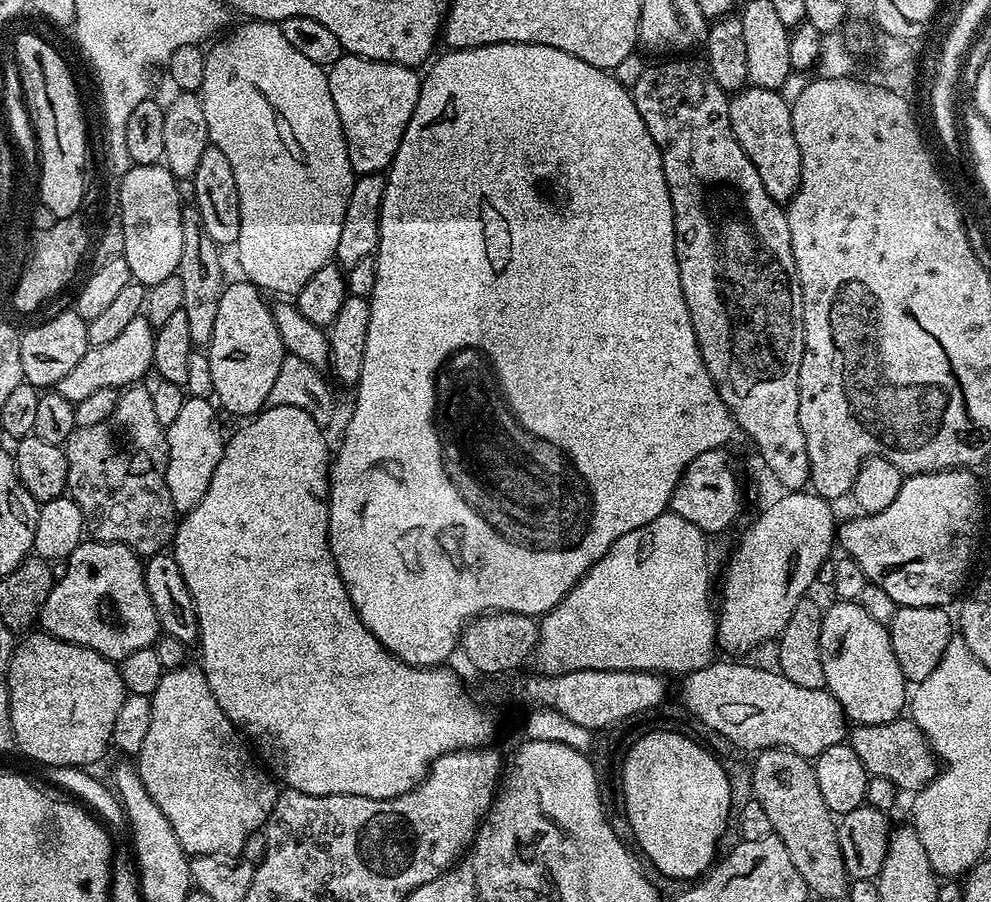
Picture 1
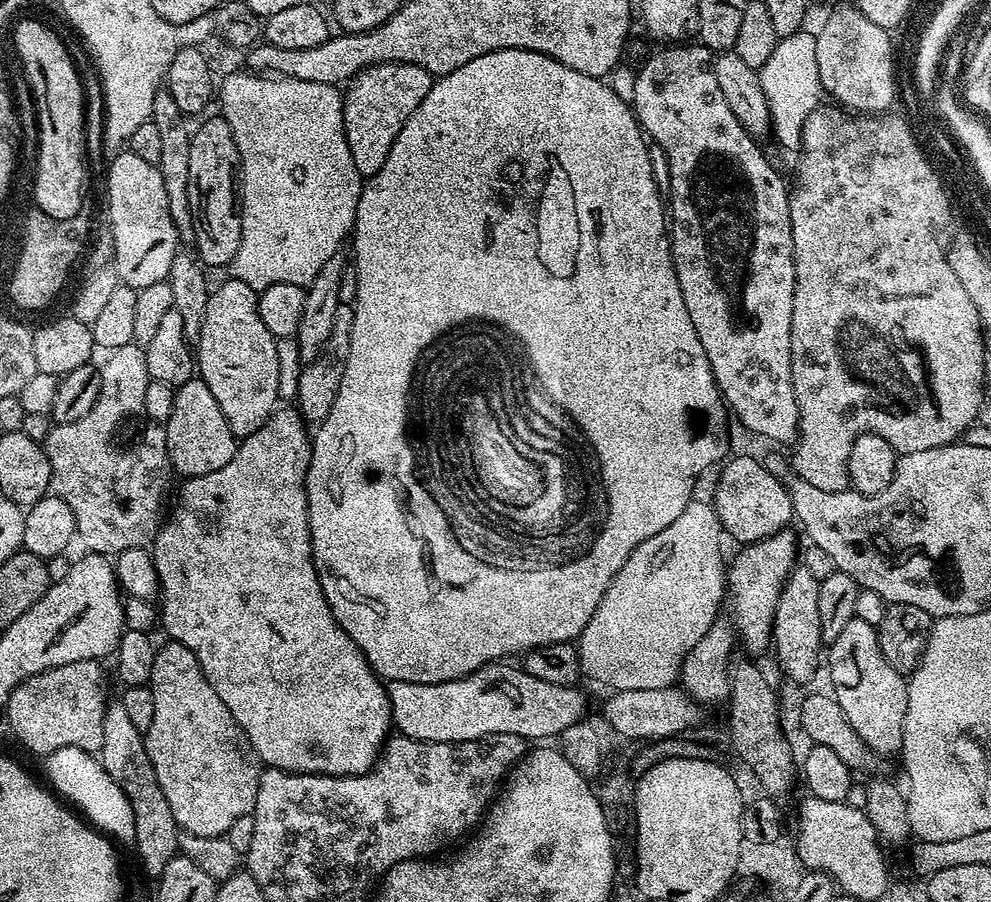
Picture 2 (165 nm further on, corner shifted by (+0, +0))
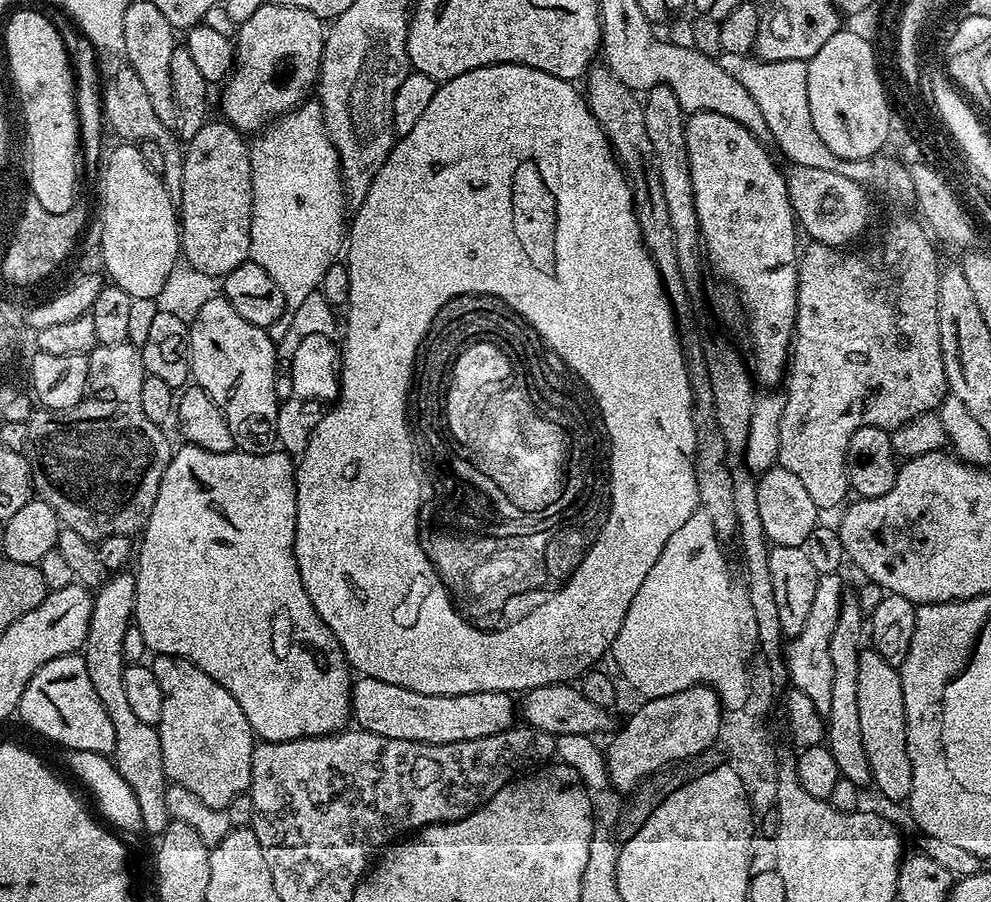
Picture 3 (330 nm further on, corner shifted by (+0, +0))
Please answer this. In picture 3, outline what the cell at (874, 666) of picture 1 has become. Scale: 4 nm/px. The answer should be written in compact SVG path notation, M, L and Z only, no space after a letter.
M864 650L858 658L858 726L862 728L862 743L869 763L871 783L888 800L907 801L912 789L912 767L906 742L906 706L902 694L902 682L897 668L890 666L886 658L877 652Z

